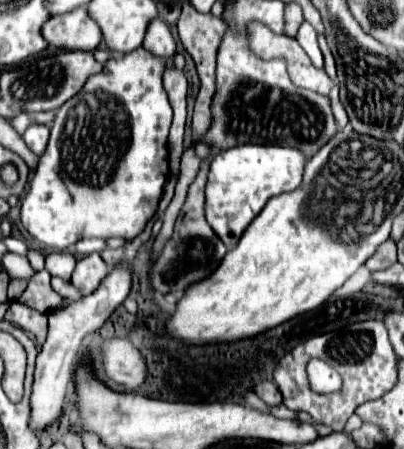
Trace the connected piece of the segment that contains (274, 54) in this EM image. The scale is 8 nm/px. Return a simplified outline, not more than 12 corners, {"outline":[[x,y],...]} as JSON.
{"outline":[[260,22],[248,48],[262,60],[284,60],[292,82],[330,96],[338,128],[348,124],[338,84],[312,66],[294,38]]}

